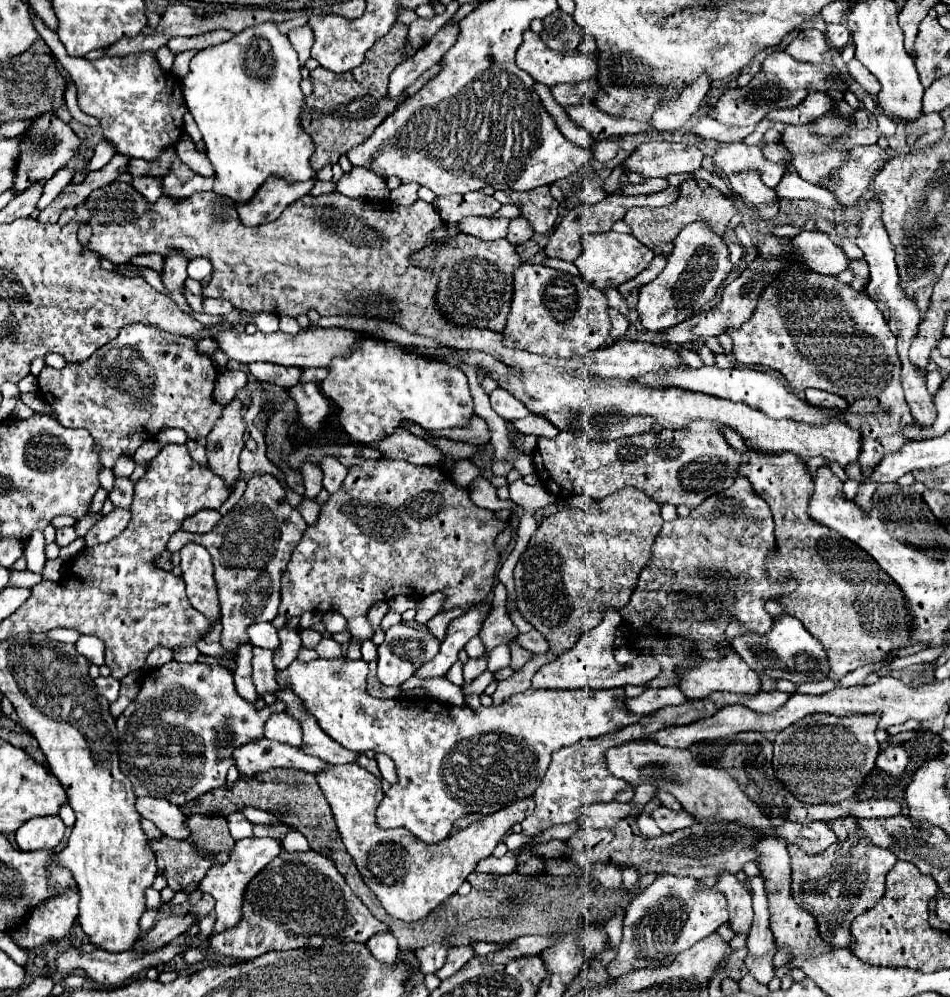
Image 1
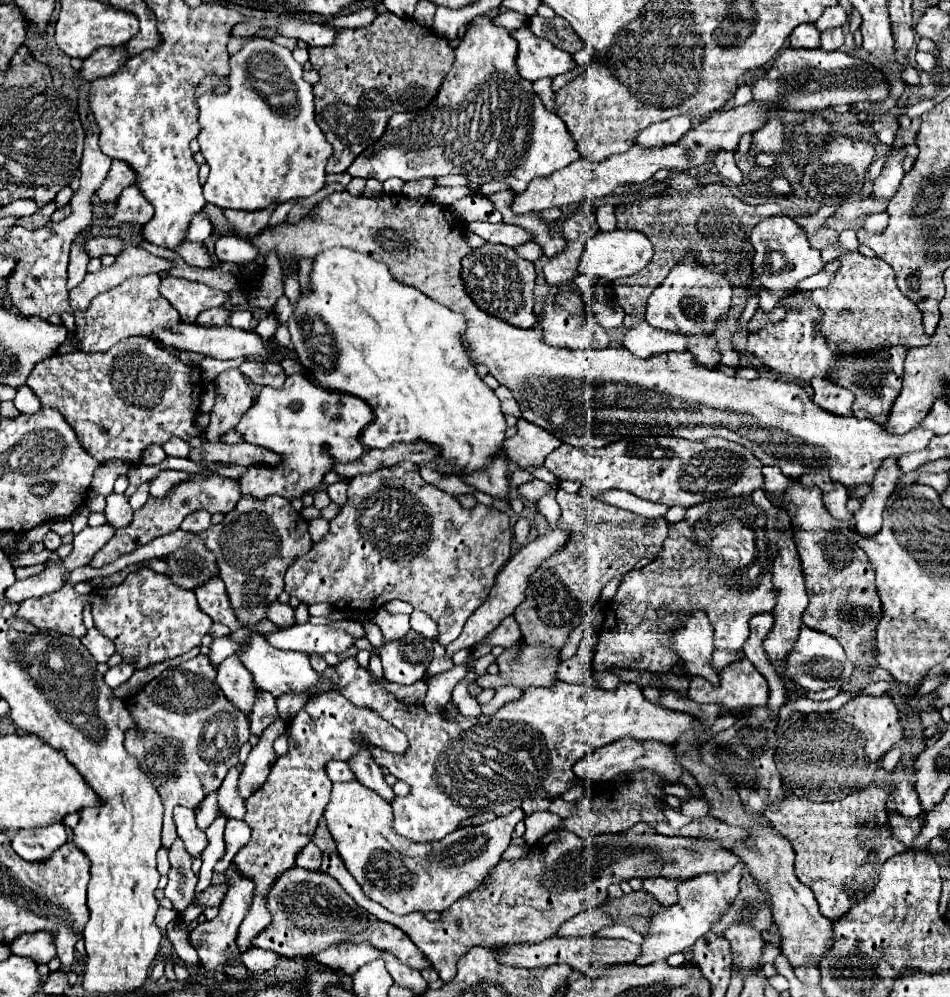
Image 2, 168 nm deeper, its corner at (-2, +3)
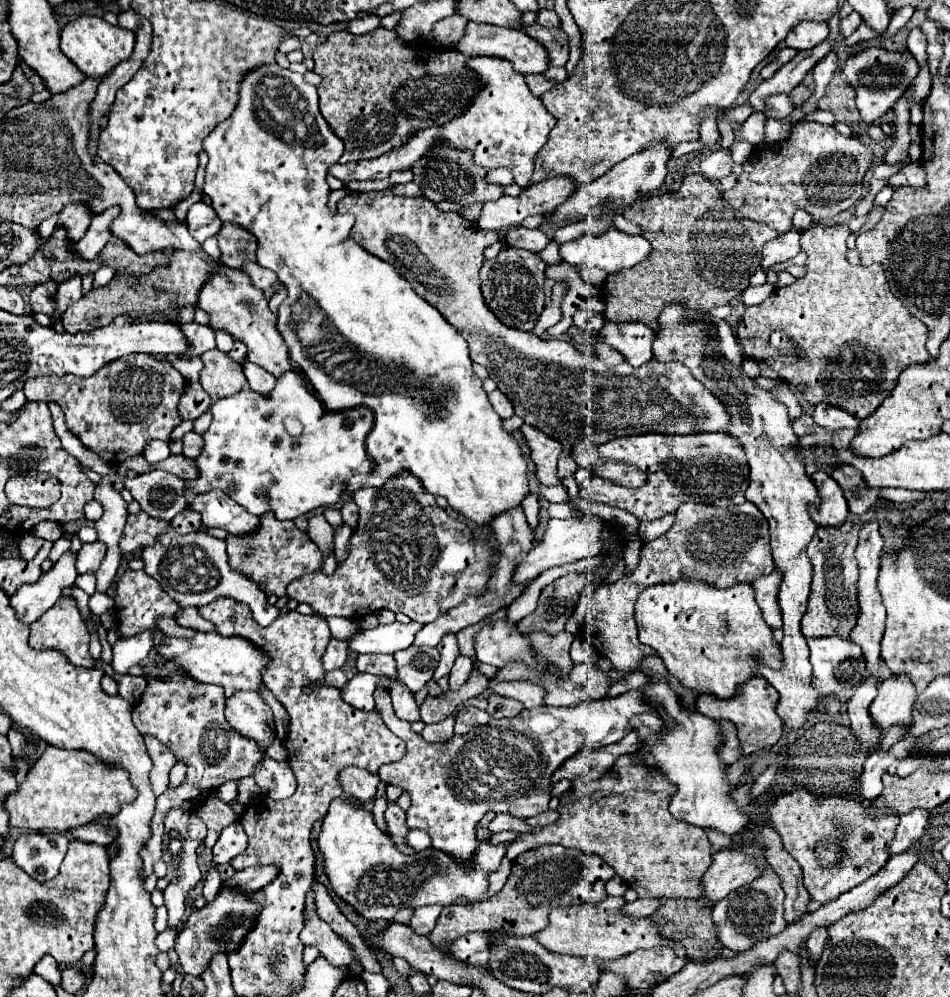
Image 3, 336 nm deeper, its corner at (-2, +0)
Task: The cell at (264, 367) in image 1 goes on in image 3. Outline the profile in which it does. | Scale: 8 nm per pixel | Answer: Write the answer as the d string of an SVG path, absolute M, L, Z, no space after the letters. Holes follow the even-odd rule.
M245 363L245 377L247 377L247 383L253 391L261 393L261 395L269 395L271 389L275 387L277 379L273 375L269 375L265 369L253 365L253 363Z

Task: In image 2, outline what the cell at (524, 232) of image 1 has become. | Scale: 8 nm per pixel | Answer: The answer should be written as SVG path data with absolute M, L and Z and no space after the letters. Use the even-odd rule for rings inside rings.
M525 242L525 244L521 244L519 248L515 248L515 252L521 256L521 258L525 258L525 260L537 260L543 252L541 252L541 246L539 244L535 244L535 242Z

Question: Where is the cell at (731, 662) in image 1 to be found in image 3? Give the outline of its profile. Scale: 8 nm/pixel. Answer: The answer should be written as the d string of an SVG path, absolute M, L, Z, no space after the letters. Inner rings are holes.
M753 677L749 683L743 683L741 695L737 695L737 699L721 701L713 695L699 695L697 697L697 703L695 703L697 711L701 711L703 715L709 715L717 721L729 721L737 729L737 737L739 737L743 757L741 761L727 767L731 785L740 785L742 778L743 784L745 783L745 762L750 755L758 753L761 749L773 747L781 739L783 719L777 715L777 705L779 705L779 695L777 695L775 687L771 687L765 677Z

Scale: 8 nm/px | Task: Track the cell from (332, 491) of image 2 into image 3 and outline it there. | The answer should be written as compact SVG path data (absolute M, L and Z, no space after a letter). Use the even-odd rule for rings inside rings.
M345 501L343 507L341 507L341 515L343 515L343 521L355 531L357 521L359 521L359 507L353 501Z

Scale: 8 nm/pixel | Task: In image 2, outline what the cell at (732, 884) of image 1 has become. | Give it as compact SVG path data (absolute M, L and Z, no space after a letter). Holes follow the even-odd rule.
M735 922L725 930L725 938L731 942L733 964L741 968L745 974L749 968L761 966L761 932L753 928L749 922Z

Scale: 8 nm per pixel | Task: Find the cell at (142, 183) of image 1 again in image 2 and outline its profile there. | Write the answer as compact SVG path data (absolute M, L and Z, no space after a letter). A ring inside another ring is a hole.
M133 184L121 192L117 200L117 208L109 218L109 226L121 224L121 222L135 222L135 224L147 224L153 218L153 206L145 196L141 194L139 186Z

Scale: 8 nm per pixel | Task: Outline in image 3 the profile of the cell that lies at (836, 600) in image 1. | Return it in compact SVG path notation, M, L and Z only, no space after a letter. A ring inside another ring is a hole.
M819 527L815 537L811 539L807 547L807 555L813 563L815 575L811 583L811 595L809 595L809 607L807 613L801 619L801 633L809 637L849 637L849 631L853 629L853 623L857 621L857 561L855 561L855 547L857 547L857 527L853 527L849 533L841 533L839 529L825 529Z

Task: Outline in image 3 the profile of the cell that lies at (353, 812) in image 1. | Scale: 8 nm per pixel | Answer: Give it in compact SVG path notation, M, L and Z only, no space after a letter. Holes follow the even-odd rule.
M333 801L329 807L329 815L323 819L323 829L321 835L317 839L319 843L319 851L323 855L323 871L329 879L329 887L331 891L345 901L347 905L351 905L359 915L363 915L367 921L393 921L395 913L403 907L409 909L417 909L423 905L451 905L457 897L467 897L471 903L481 901L481 897L487 891L487 873L495 871L501 863L501 859L505 857L505 845L491 845L489 841L481 841L477 855L475 855L475 865L469 873L463 873L451 859L449 855L445 855L443 851L437 849L427 849L415 855L401 855L397 851L397 847L393 847L393 841L389 839L387 833L383 833L377 825L375 819L371 815L371 811L367 811L365 807L353 807L351 803L345 801Z

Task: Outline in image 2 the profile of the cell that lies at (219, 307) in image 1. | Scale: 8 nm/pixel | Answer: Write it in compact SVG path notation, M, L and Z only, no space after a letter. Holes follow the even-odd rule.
M223 306L219 308L207 308L197 316L197 324L225 324L229 320L231 312Z

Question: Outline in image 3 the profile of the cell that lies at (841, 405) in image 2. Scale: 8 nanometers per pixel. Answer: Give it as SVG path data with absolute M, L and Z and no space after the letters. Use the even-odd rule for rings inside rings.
M829 405L815 407L813 419L817 421L817 425L821 425L823 429L829 429L829 431L857 429L859 427L857 419L853 419L851 415L845 415L845 411L837 411L837 407L829 407Z

